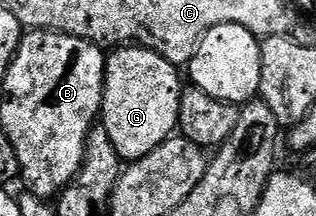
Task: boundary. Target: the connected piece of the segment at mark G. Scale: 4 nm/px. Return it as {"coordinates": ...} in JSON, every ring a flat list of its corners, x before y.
{"coordinates":[[128,45,112,50,106,56,106,61,107,74,103,77,101,125,109,133,113,149,117,149,120,159,138,161,153,153,153,149,157,149,165,140,176,134,183,113,185,83,179,80,180,68,176,64,165,61,165,57,147,47]]}

